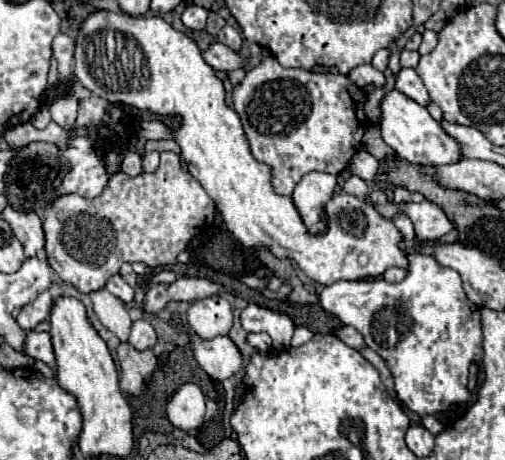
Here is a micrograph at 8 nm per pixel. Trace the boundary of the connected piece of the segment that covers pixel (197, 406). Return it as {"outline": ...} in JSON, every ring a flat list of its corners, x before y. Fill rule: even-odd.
{"outline":[[182,384,166,404,168,420,188,432,200,428,204,422,204,394,196,384]]}

